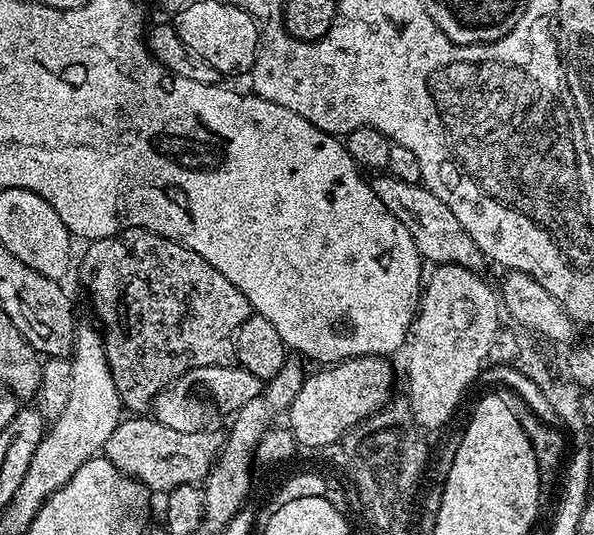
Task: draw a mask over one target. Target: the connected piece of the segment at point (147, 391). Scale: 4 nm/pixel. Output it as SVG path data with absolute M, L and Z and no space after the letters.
M120 230L108 238L88 241L84 246L87 247L83 259L80 262L78 259L77 270L79 266L79 278L91 293L109 372L113 372L113 384L124 411L150 411L153 399L162 390L198 366L229 366L236 361L235 337L253 311L249 300L209 260L201 260L197 252L189 252L189 248L148 230Z

